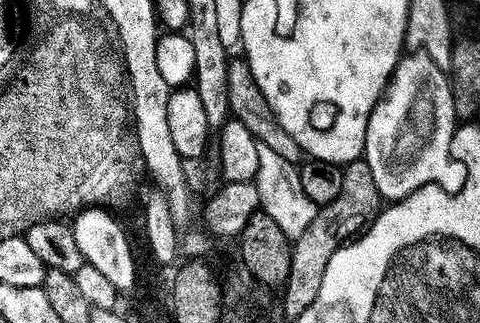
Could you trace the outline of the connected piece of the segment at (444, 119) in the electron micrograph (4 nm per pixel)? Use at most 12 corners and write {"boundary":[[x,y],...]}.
{"boundary":[[402,54],[367,121],[382,200],[451,167],[457,105],[446,72]]}

